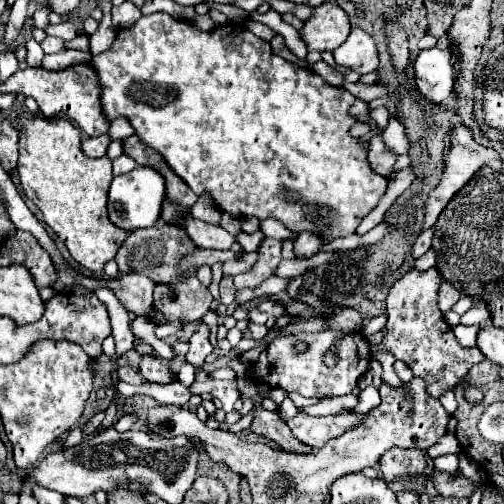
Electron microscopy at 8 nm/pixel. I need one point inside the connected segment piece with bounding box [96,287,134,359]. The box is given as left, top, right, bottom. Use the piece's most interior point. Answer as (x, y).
(118, 315)

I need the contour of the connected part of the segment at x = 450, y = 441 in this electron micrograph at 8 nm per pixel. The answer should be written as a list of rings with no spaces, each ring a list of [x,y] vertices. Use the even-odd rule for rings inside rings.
[[[446,433],[436,445],[432,445],[428,449],[428,455],[432,459],[440,457],[440,455],[446,455],[446,453],[460,453],[460,443],[458,443],[458,439],[452,433]]]

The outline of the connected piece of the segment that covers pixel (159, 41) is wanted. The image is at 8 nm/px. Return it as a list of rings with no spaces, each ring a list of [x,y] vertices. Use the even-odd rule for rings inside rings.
[[[154,13],[148,17],[140,17],[132,27],[120,29],[116,35],[114,45],[92,57],[92,65],[96,67],[102,83],[102,107],[108,119],[118,119],[118,117],[128,117],[132,127],[136,129],[136,135],[140,141],[156,149],[172,167],[176,175],[180,175],[188,187],[196,193],[212,193],[216,207],[220,211],[228,211],[234,217],[248,217],[254,215],[258,219],[278,219],[284,223],[294,235],[302,231],[310,231],[322,237],[324,243],[330,243],[338,237],[348,237],[356,233],[356,227],[360,221],[378,205],[378,201],[384,197],[388,189],[388,179],[384,175],[374,173],[374,169],[368,163],[368,147],[370,143],[362,143],[358,137],[350,135],[350,127],[358,123],[354,115],[350,115],[350,107],[356,103],[356,97],[342,89],[342,87],[332,87],[328,85],[322,77],[318,77],[312,71],[300,69],[298,65],[282,59],[270,49],[270,43],[264,39],[258,39],[252,35],[246,27],[238,23],[226,23],[220,25],[212,31],[200,31],[192,21],[178,21],[170,17],[168,13]]]

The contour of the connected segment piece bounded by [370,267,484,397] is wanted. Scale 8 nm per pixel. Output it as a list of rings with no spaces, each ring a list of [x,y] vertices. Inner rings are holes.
[[[430,267],[428,271],[410,269],[400,277],[386,297],[386,337],[380,343],[370,345],[372,357],[378,353],[392,353],[396,359],[404,361],[412,369],[414,377],[426,379],[428,393],[434,397],[440,397],[442,391],[454,387],[472,369],[472,365],[484,359],[478,347],[464,349],[456,343],[452,327],[444,321],[444,315],[438,309],[440,283],[442,275],[436,267]]]

